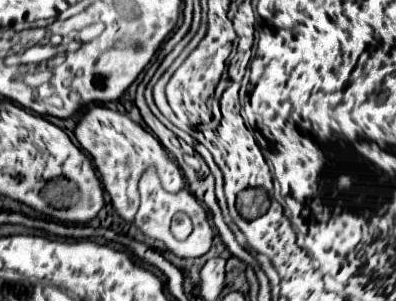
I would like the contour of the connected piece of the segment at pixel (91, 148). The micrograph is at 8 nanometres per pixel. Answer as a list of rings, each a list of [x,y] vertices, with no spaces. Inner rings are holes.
[[[92,105],[80,117],[73,132],[78,143],[82,145],[82,149],[90,155],[96,171],[100,173],[102,185],[112,199],[112,207],[128,223],[134,221],[136,211],[138,211],[140,202],[138,182],[146,167],[152,165],[158,169],[160,181],[164,183],[164,189],[168,193],[176,193],[186,187],[182,171],[168,171],[168,169],[180,169],[180,167],[170,161],[162,143],[152,133],[148,133],[144,127],[134,123],[128,115],[112,111],[104,105]]]

